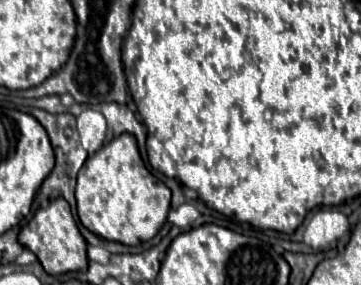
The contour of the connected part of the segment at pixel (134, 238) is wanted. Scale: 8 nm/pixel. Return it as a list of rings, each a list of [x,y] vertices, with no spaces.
[[[129,133],[115,137],[83,163],[75,197],[81,223],[91,233],[123,245],[139,245],[153,239],[163,227],[171,203],[171,191],[145,167],[137,141]]]

